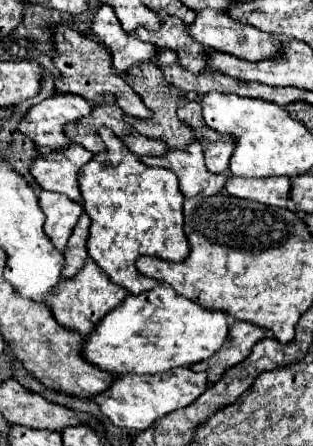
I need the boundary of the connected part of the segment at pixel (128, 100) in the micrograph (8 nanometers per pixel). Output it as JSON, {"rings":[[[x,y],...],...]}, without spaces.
{"rings":[[[59,26],[59,30],[55,30],[55,48],[59,50],[57,56],[57,68],[61,70],[61,78],[55,82],[55,88],[59,92],[67,92],[67,94],[77,94],[87,98],[93,104],[105,104],[105,94],[113,94],[113,98],[117,100],[119,108],[135,118],[149,118],[151,110],[143,104],[143,100],[135,94],[135,90],[115,72],[113,62],[111,62],[111,50],[107,50],[107,46],[81,36],[79,32],[71,30],[71,28],[63,28]]]}

